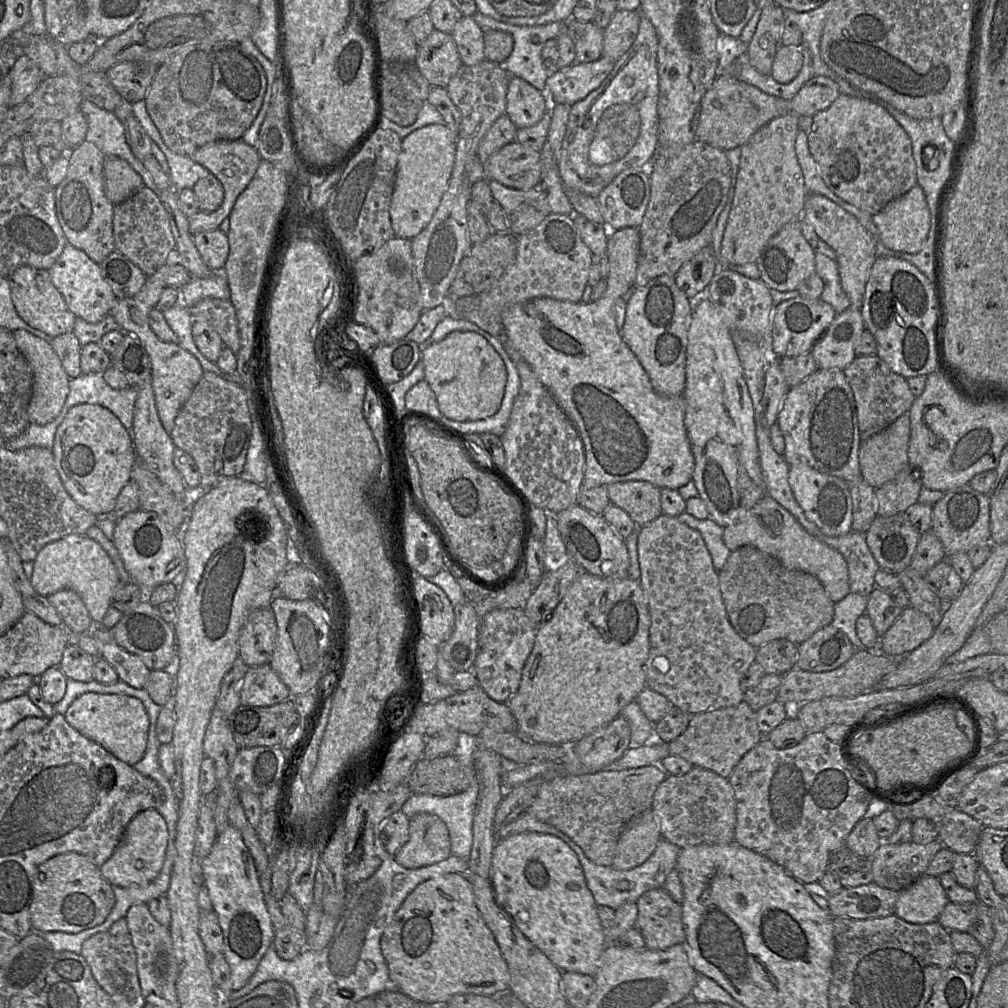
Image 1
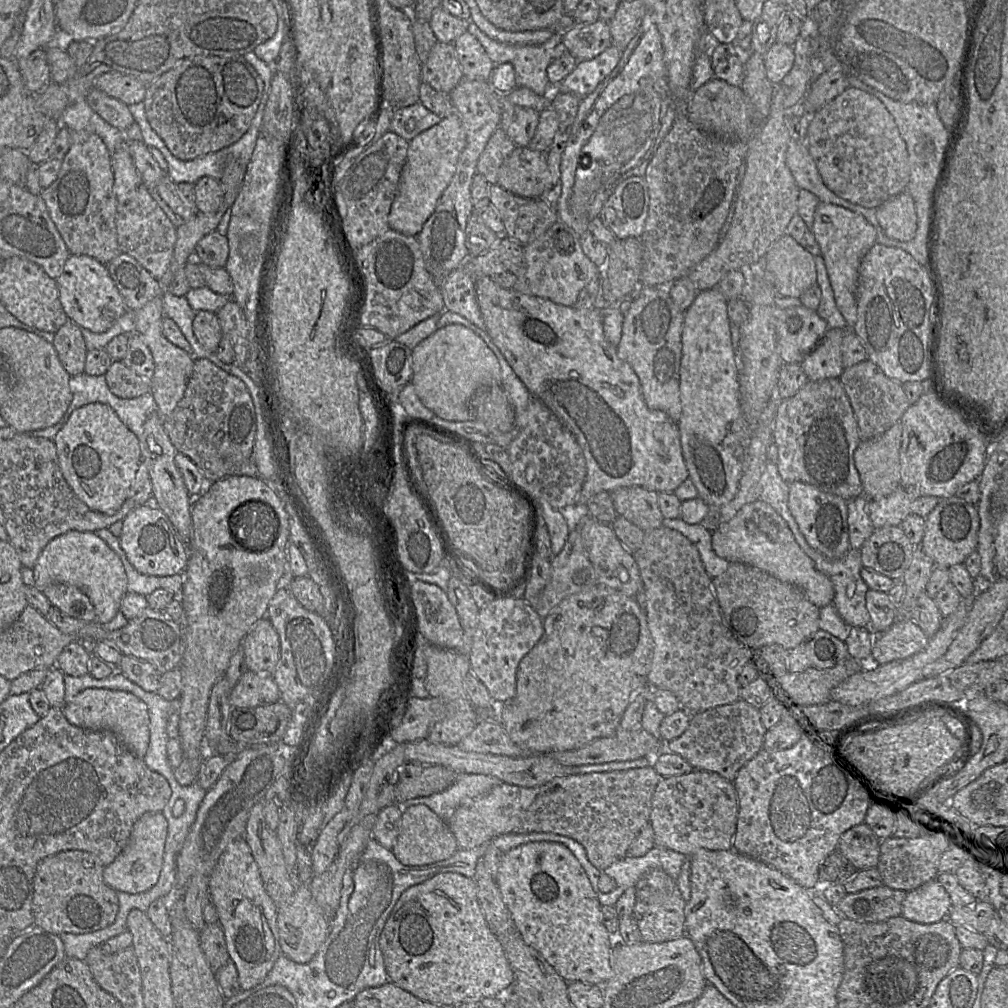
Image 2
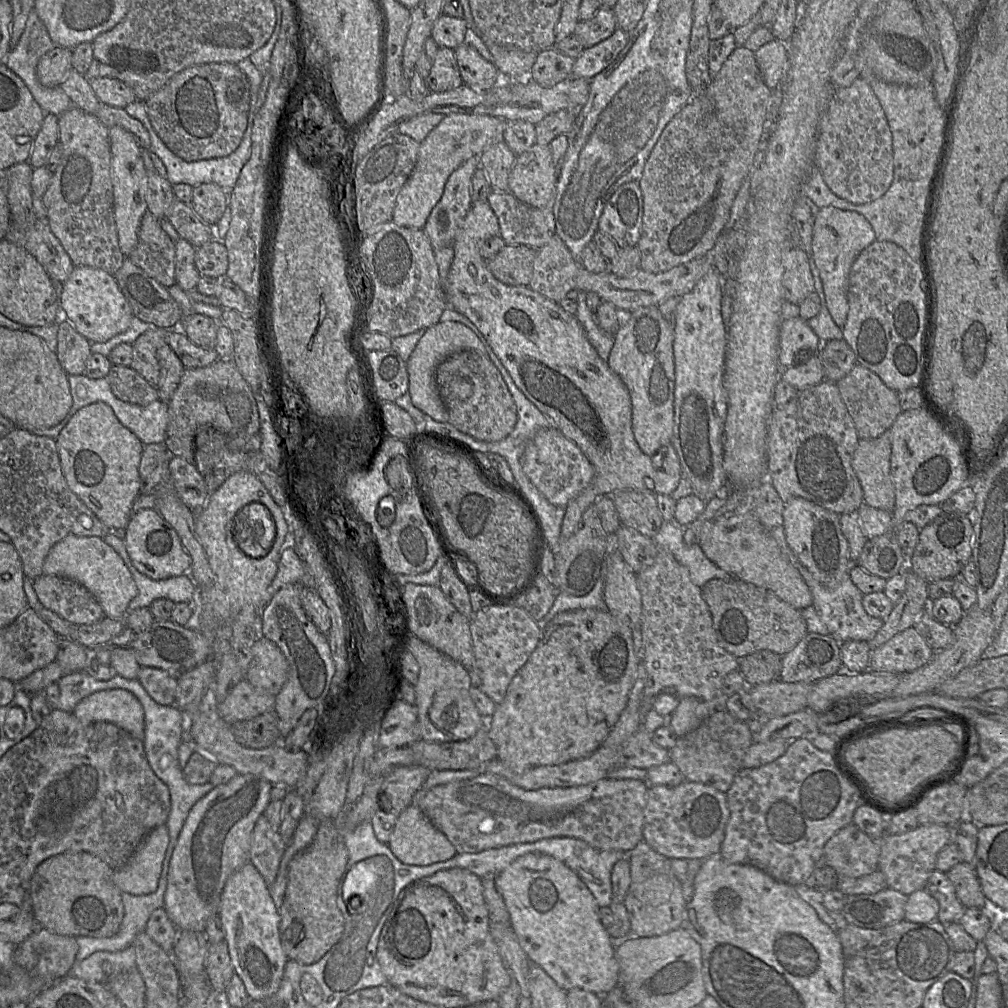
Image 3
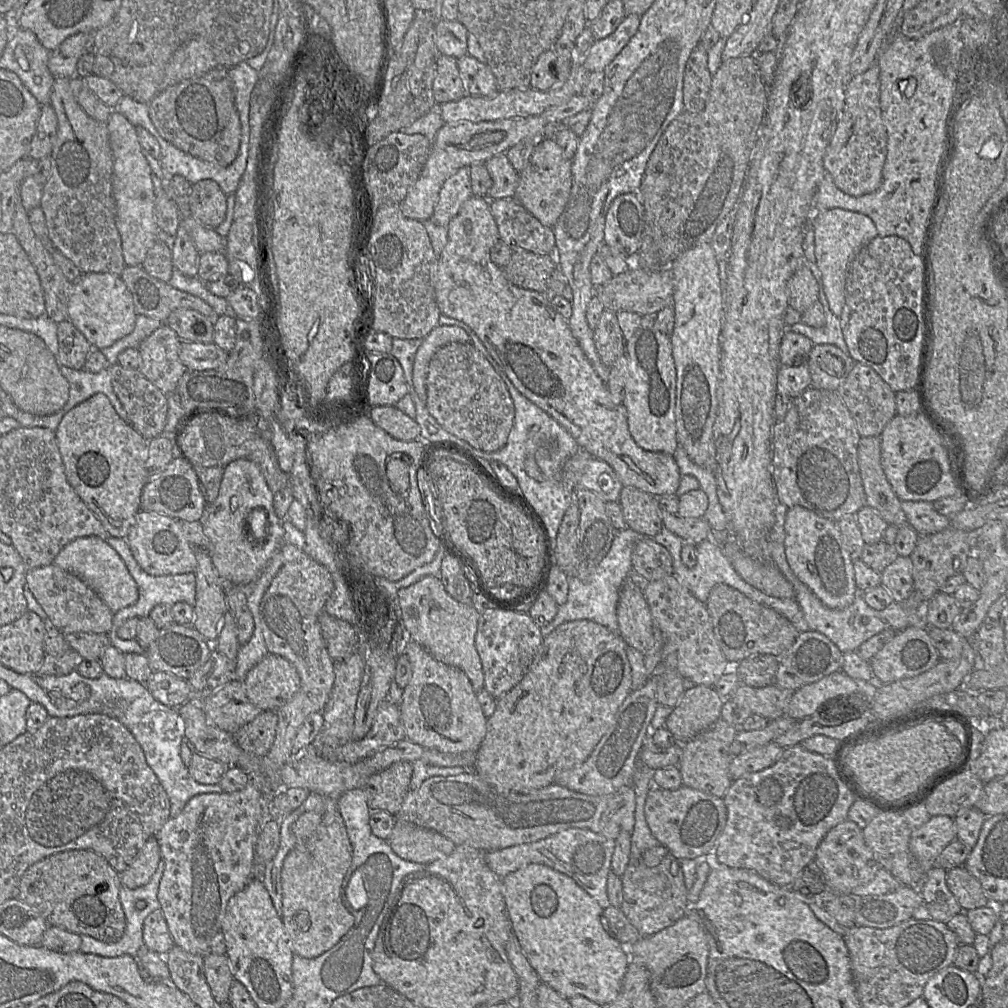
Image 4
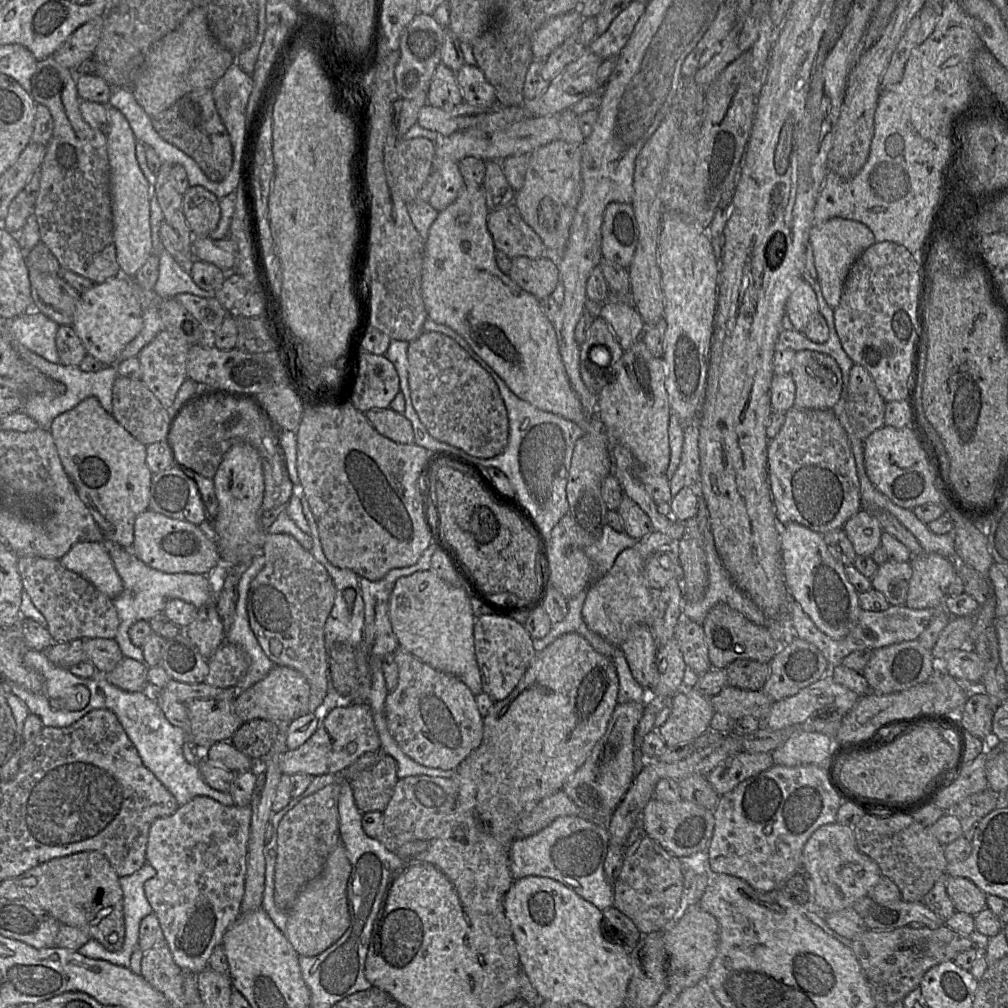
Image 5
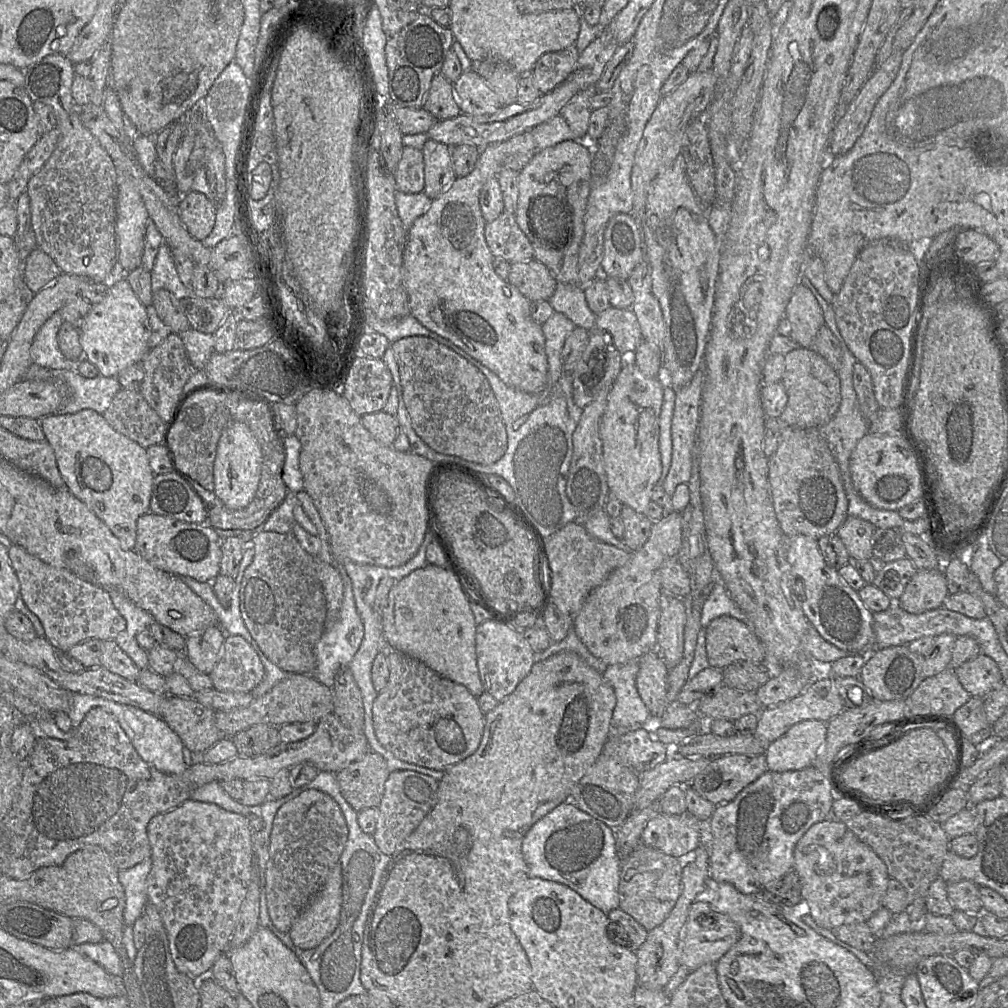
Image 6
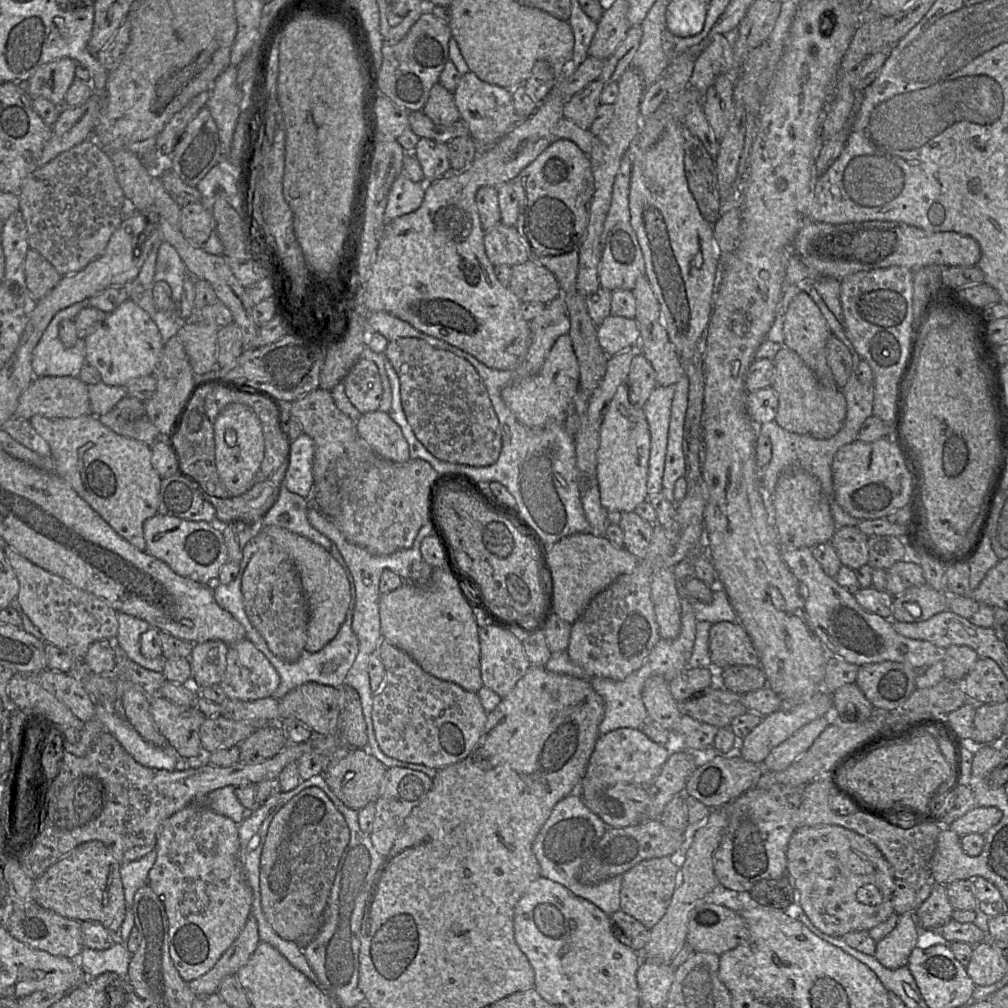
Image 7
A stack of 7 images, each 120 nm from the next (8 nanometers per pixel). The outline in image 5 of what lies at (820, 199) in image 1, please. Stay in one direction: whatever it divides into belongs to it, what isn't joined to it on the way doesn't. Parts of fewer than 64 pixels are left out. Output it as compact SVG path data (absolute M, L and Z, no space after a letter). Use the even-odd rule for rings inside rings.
M833 217L813 225L810 230L809 243L813 248L815 266L823 295L827 303L832 308L836 308L840 303L842 289L852 265L864 250L876 243L875 236L861 222Z

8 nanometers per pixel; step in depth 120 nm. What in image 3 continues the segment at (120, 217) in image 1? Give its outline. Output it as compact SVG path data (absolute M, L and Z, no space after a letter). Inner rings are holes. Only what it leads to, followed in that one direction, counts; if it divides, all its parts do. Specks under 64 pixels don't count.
M148 210L141 219L137 244L128 258L165 288L176 284L175 243Z

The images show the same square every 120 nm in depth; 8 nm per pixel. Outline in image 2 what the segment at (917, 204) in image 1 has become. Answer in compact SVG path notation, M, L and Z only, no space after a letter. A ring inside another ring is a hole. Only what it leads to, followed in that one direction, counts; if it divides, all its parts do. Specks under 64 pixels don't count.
M902 191L882 203L876 208L876 217L889 238L904 242L915 237L917 213L908 192Z

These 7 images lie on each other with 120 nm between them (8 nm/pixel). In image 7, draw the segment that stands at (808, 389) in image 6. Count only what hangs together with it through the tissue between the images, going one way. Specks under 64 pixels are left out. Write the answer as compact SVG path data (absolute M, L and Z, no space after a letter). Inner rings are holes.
M783 345L772 360L774 376L771 387L778 395L775 422L790 432L819 439L831 438L837 434L844 424L847 411L846 398L842 390L822 386L801 357Z

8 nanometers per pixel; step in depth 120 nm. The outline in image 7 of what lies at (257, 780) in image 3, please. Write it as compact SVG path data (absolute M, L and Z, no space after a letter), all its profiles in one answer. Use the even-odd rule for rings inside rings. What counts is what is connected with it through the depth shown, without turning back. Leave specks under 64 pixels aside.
M190 803L183 809L179 810L178 812L167 818L160 825L156 836L156 851L157 859L153 867L149 871L147 883L156 893L156 895L160 898L166 910L169 927L170 956L173 964L179 972L181 978L185 982L189 983L205 975L214 967L214 965L222 957L225 951L239 936L251 913L253 893L251 887L245 879L242 867L239 862L240 843L238 836L238 825L230 818L214 812L207 806L204 806L200 803Z

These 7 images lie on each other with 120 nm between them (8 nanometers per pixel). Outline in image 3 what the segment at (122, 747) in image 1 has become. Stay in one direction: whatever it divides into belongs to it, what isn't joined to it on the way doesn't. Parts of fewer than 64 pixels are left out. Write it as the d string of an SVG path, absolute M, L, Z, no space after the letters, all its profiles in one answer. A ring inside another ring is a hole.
M116 688L94 692L83 698L72 713L81 721L111 722L144 740L144 710L128 690Z

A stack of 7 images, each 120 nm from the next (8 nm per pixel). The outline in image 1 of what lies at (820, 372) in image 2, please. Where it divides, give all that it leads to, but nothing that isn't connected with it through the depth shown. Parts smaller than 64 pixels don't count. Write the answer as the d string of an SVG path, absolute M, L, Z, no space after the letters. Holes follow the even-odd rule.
M847 308L837 314L810 353L818 369L843 370L855 358L855 346L865 330L860 309Z

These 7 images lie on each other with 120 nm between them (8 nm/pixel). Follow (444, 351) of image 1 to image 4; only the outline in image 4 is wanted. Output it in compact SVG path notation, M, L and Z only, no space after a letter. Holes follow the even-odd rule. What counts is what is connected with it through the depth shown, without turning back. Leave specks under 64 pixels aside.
M437 325L423 341L416 352L413 364L413 388L421 401L426 401L427 368L435 352L452 342L470 343L466 331L458 326Z

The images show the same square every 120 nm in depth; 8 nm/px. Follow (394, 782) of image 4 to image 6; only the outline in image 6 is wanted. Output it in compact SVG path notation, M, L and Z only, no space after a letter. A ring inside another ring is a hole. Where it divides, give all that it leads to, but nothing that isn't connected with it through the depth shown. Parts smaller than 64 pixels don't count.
M369 751L361 760L335 774L342 796L360 812L379 807L390 770L380 754Z

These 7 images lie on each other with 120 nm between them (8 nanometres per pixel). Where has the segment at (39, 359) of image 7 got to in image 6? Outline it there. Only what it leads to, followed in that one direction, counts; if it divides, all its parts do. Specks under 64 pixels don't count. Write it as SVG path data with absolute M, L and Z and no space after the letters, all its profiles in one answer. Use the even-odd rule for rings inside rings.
M58 311L41 326L30 348L32 363L51 369L76 369L78 361L67 359L58 346L57 334L63 322Z

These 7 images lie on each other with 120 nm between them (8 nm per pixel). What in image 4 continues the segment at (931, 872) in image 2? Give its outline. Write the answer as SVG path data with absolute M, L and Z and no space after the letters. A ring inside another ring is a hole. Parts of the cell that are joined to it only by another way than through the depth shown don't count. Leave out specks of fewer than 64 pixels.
M937 815L914 828L909 841L909 849L916 858L923 874L927 874L937 863L943 849L956 837L954 817Z

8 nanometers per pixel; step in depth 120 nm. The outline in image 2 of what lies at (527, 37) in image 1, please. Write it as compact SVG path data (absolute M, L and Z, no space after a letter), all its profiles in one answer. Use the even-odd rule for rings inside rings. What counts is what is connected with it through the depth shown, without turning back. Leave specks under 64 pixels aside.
M470 20L468 24L468 32L479 40L495 65L509 63L513 66L517 87L526 87L538 95L550 94L552 86L547 77L547 67L552 61L552 49L562 41L563 31L556 31L549 40L540 45L512 45L491 39Z

